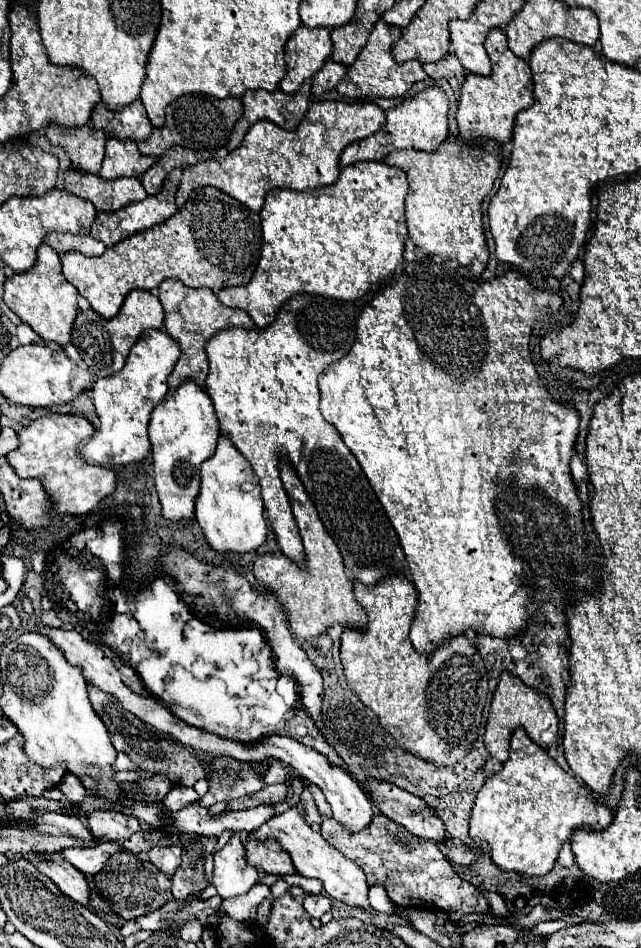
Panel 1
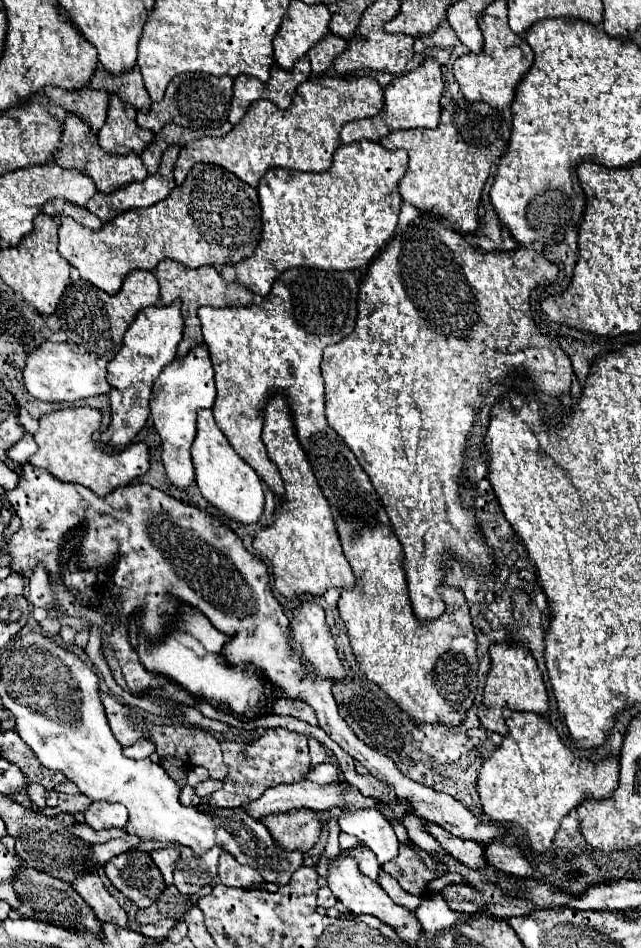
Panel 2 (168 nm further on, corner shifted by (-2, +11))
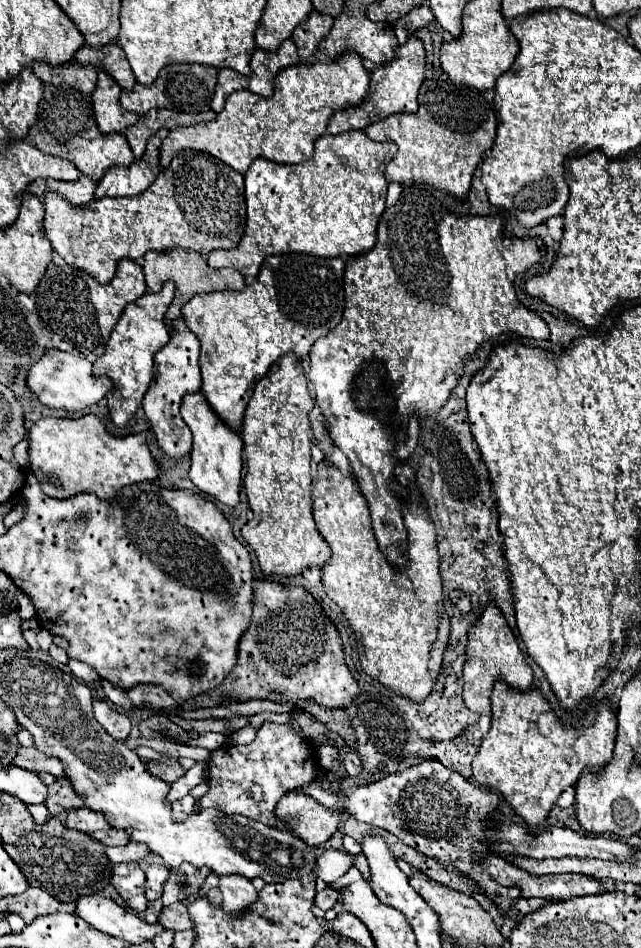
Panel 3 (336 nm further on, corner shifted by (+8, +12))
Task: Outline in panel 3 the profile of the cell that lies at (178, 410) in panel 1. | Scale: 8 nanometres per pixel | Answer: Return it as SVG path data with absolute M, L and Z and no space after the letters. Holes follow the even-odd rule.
M182 319L174 321L174 333L156 355L154 355L154 379L144 395L142 409L156 433L156 441L160 449L170 459L182 459L190 455L192 449L192 433L184 419L180 417L180 403L182 397L188 393L198 393L202 387L202 375L200 375L200 341L198 337L184 325Z

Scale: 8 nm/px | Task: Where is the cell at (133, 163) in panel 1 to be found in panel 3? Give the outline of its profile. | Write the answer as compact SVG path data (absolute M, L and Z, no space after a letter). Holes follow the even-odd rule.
M98 71L98 85L92 93L92 107L96 125L106 135L124 133L138 119L136 113L128 113L120 107L120 93L122 89L108 75Z

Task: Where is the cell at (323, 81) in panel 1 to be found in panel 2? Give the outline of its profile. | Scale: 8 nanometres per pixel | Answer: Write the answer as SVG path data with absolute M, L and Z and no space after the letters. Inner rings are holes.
M328 32L318 44L314 44L314 48L310 48L308 58L312 64L312 72L314 74L322 74L334 60L334 56L338 56L340 52L346 50L346 40Z

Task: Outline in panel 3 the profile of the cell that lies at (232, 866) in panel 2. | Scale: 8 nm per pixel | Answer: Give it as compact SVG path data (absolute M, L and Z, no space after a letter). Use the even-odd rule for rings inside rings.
M222 875L220 877L220 891L222 891L222 907L226 913L240 913L250 903L256 901L258 891L254 889L250 879L244 879L242 875Z

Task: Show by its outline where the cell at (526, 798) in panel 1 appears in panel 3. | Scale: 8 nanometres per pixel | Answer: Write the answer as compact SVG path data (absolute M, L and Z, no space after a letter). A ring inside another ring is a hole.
M498 681L492 691L492 727L472 761L474 779L498 791L532 829L546 823L550 809L566 787L576 785L584 771L598 773L610 763L616 741L616 711L608 701L594 705L580 725L564 727L540 691L512 691Z

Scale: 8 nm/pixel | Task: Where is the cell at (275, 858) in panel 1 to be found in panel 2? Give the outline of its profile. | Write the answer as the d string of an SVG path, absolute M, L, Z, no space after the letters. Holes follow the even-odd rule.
M300 808L270 814L262 818L262 824L270 828L270 834L278 840L278 844L282 844L282 848L300 848L302 852L308 852L318 844L324 820L318 812Z

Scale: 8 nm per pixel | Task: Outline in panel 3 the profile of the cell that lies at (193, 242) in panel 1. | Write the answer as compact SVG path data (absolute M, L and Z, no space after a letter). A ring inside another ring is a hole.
M182 151L178 153L170 167L164 169L156 183L148 187L138 197L104 197L94 199L86 207L68 205L62 195L46 193L44 197L46 217L44 231L50 239L54 251L74 269L86 271L98 283L106 285L112 281L118 261L132 259L138 261L146 251L168 251L172 247L182 247L188 251L196 251L208 255L216 249L234 249L246 229L246 199L244 199L244 175L236 173L220 159L200 153L200 151Z

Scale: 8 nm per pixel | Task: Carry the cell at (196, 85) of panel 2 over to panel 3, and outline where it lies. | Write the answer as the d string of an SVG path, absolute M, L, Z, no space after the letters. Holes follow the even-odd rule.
M170 65L158 73L158 79L152 85L136 83L132 91L124 91L120 95L120 103L126 111L134 111L138 115L146 115L150 109L172 109L180 113L204 113L210 111L210 101L214 95L214 87L218 81L216 67L202 65Z

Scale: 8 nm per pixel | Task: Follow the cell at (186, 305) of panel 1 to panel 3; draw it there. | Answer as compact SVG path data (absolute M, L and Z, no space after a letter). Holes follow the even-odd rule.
M170 249L166 253L158 253L158 251L148 251L142 259L142 269L146 275L146 285L152 293L158 293L162 289L162 285L166 281L174 281L176 283L176 295L172 305L166 311L166 325L172 331L172 321L176 321L180 317L180 309L184 303L188 303L188 299L192 299L198 293L212 293L212 291L242 291L246 287L244 277L236 271L236 269L212 269L208 267L206 259L200 253L194 251L186 251L186 249Z

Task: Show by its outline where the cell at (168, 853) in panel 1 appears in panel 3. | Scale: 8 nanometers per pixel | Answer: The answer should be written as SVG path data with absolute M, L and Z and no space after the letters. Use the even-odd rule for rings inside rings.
M150 865L146 869L146 897L148 901L160 899L162 883L168 879L168 867L164 865Z

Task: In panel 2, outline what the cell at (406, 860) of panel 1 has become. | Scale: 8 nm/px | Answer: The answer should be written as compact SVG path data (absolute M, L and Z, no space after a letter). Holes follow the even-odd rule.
M400 846L400 854L398 854L398 860L392 860L390 864L384 866L384 870L394 876L400 886L408 892L408 894L414 894L414 896L422 896L422 892L426 890L426 884L434 878L438 878L438 874L444 874L446 868L442 862L434 860L436 866L438 866L438 872L430 872L428 868L424 868L422 860L418 858L416 854L416 846Z

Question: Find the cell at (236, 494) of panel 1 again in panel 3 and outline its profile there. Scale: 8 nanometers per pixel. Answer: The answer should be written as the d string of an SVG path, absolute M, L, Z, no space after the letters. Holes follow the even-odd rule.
M188 393L182 399L180 413L194 437L190 455L190 481L202 493L218 499L228 507L236 507L240 503L242 489L242 457L240 457L242 439L214 415L202 393Z

